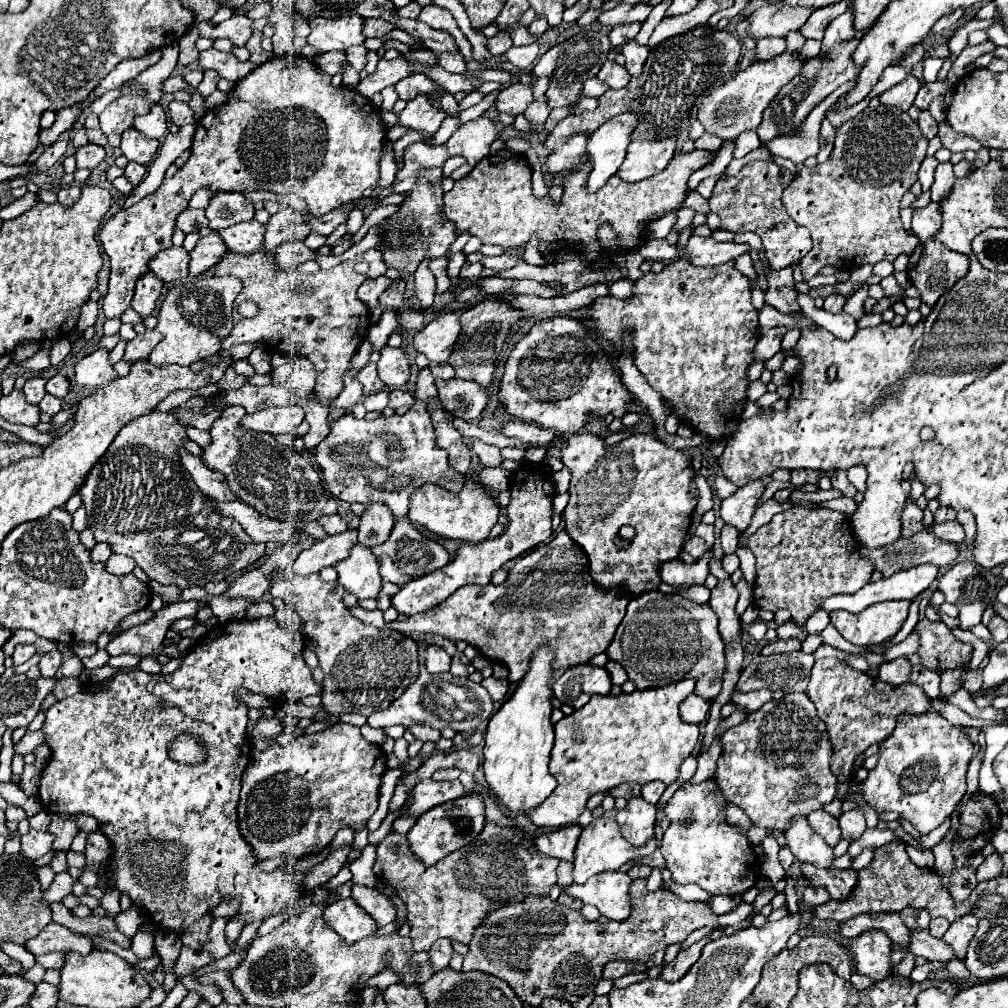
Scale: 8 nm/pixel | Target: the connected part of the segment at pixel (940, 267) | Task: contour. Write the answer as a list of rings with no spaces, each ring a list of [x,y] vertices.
[[[935,239],[921,241],[909,257],[907,275],[911,285],[919,289],[919,299],[925,305],[935,305],[937,299],[951,289],[957,279],[969,271],[969,259],[963,253],[949,251]]]

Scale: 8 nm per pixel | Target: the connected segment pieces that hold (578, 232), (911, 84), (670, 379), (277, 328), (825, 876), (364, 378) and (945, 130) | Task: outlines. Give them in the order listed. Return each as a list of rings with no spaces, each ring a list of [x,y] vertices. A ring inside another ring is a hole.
[[[501,149],[475,165],[475,169],[465,177],[455,181],[455,187],[443,195],[445,217],[455,223],[457,233],[469,231],[479,237],[483,245],[499,245],[505,253],[521,251],[533,235],[539,239],[539,253],[543,259],[553,259],[559,251],[575,249],[585,255],[587,261],[597,259],[601,251],[607,249],[597,237],[597,229],[603,223],[609,223],[617,235],[617,245],[621,251],[639,249],[649,237],[647,223],[659,219],[669,211],[675,211],[683,205],[687,197],[687,181],[693,171],[709,165],[715,159],[717,151],[691,151],[677,153],[665,171],[645,179],[641,183],[625,183],[613,175],[599,191],[587,193],[585,179],[591,171],[589,159],[573,167],[563,183],[563,197],[557,205],[547,195],[537,199],[531,193],[531,165],[525,155]]]
[[[907,75],[905,81],[897,83],[895,87],[887,89],[883,95],[881,95],[881,103],[883,105],[895,105],[903,111],[909,111],[909,107],[913,105],[915,101],[915,95],[919,91],[919,81],[913,77],[913,75]]]
[[[677,259],[661,273],[643,275],[635,283],[633,291],[635,295],[627,301],[607,295],[587,307],[595,335],[613,341],[619,349],[623,339],[621,331],[625,327],[633,327],[633,361],[645,375],[647,383],[673,407],[673,415],[679,423],[707,435],[711,441],[729,439],[741,421],[741,411],[747,399],[745,391],[749,387],[747,369],[753,363],[753,347],[761,337],[757,309],[751,303],[749,279],[733,267],[733,261],[717,267],[695,267],[685,259]]]
[[[369,249],[367,253],[343,261],[329,271],[321,269],[311,275],[277,267],[275,253],[271,251],[257,251],[253,255],[235,255],[227,251],[225,255],[221,255],[213,273],[217,277],[239,277],[243,281],[243,289],[235,299],[235,327],[223,341],[223,349],[227,351],[239,343],[261,343],[271,353],[279,351],[307,357],[313,351],[319,351],[325,357],[327,367],[317,377],[315,395],[321,399],[323,405],[327,405],[329,399],[335,399],[341,393],[343,375],[351,365],[351,357],[369,331],[369,309],[357,297],[357,289],[363,283],[365,275],[353,271],[355,263],[359,261],[365,261],[369,265],[369,277],[379,277],[387,271],[381,259],[381,251],[377,249]]]
[[[803,865],[801,871],[811,885],[825,887],[831,899],[835,901],[849,899],[849,895],[853,893],[853,887],[857,885],[857,871],[837,871],[837,869],[831,871],[831,869],[817,869],[809,865]]]
[[[367,363],[367,367],[359,373],[359,381],[365,387],[365,395],[371,395],[371,393],[385,389],[385,383],[377,377],[377,365],[375,363]]]
[[[947,121],[939,123],[939,137],[941,137],[943,147],[947,147],[951,153],[967,151],[967,149],[973,149],[973,151],[979,151],[979,149],[981,149],[979,141],[975,141],[975,139],[969,137],[969,135],[963,135],[963,133],[953,131],[953,127],[951,127]]]

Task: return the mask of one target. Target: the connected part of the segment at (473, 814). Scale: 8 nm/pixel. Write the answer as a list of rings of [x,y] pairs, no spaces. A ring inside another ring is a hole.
[[[473,793],[467,797],[437,805],[427,813],[423,813],[417,819],[415,827],[407,833],[407,839],[409,839],[411,851],[425,863],[425,867],[431,867],[433,863],[441,861],[445,855],[465,847],[467,843],[473,843],[473,839],[477,839],[483,827],[485,827],[485,805],[483,805],[483,799]]]

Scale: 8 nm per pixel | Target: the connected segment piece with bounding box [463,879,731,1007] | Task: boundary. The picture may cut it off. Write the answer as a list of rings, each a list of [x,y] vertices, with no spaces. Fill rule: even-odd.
[[[643,879],[633,881],[631,899],[633,913],[627,921],[611,921],[607,917],[587,921],[579,911],[551,901],[549,895],[529,895],[521,903],[501,905],[489,911],[477,931],[473,931],[463,971],[483,971],[501,977],[531,1007],[539,1007],[545,997],[575,1005],[597,987],[607,961],[627,959],[651,969],[663,963],[669,945],[685,941],[695,929],[731,923],[729,915],[713,915],[707,903],[689,903],[665,889],[649,893]]]

